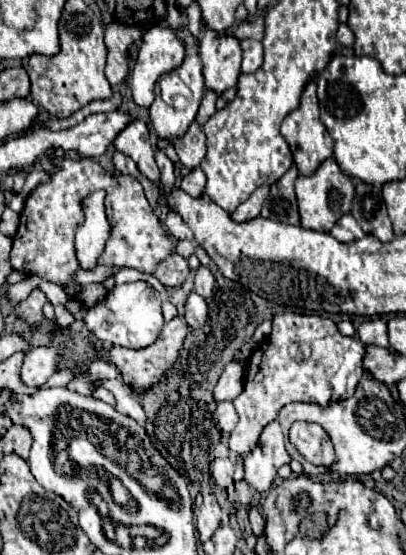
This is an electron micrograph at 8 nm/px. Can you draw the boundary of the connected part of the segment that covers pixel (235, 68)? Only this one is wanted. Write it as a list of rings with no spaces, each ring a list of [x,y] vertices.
[[[203,31],[199,57],[203,65],[205,89],[223,95],[223,91],[237,85],[237,79],[241,75],[241,47],[235,37]]]

